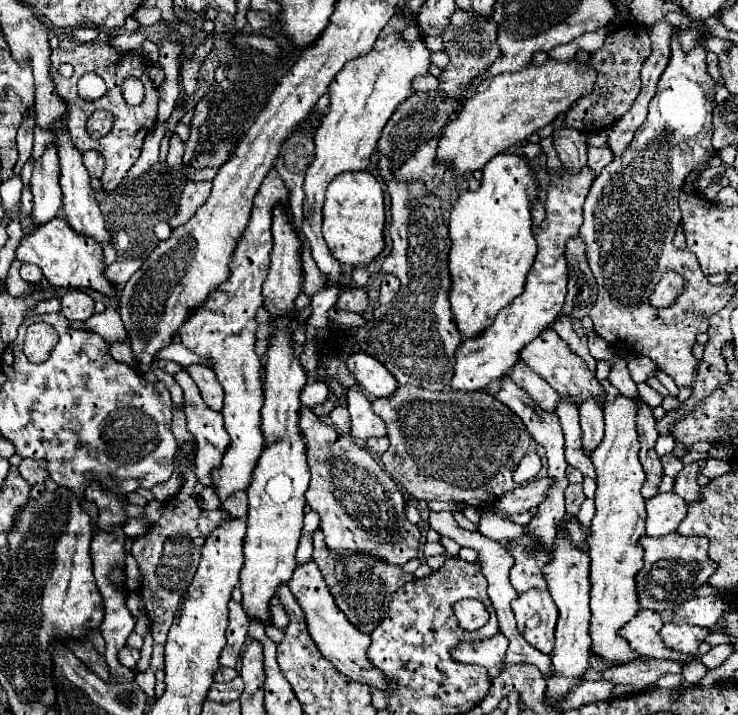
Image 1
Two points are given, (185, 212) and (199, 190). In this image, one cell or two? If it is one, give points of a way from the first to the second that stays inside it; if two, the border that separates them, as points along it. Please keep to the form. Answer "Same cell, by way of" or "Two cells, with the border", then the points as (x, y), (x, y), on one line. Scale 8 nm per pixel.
Same cell, by way of (190, 206)

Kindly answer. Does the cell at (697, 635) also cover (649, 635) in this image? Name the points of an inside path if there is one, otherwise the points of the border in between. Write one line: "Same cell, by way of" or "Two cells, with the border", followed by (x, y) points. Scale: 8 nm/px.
Two cells, with the border (665, 622), (660, 631), (660, 637), (663, 639), (664, 645), (673, 650), (678, 650), (680, 653), (697, 654)

